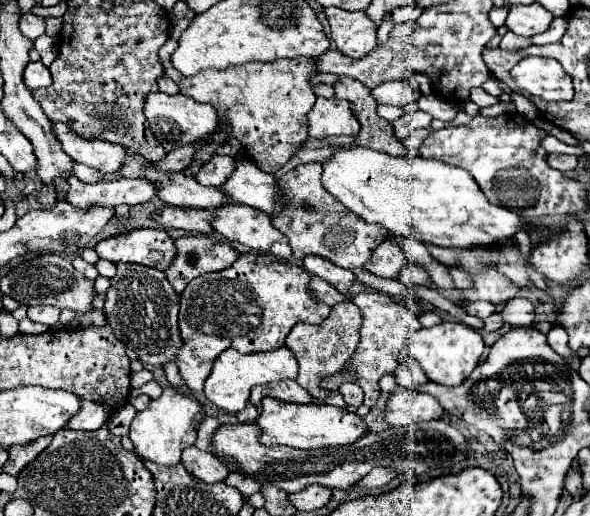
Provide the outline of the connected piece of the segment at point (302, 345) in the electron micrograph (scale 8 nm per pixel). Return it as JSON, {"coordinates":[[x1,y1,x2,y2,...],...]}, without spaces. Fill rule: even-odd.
{"coordinates":[[339,303,331,307,331,313,327,319,323,319,317,325,311,323,299,323,291,329,291,333,287,335,285,345,295,353,297,361,299,361,299,375,297,375,297,383,307,389,313,397,321,395,319,389,319,381,325,375,337,373,345,361,351,357,351,353,355,351,357,343,359,343,359,327,361,327,361,313,355,305,349,303]]}

